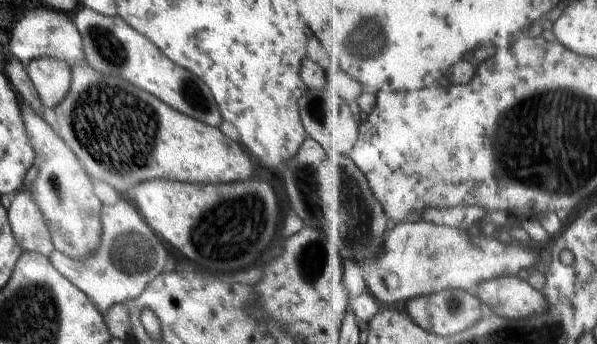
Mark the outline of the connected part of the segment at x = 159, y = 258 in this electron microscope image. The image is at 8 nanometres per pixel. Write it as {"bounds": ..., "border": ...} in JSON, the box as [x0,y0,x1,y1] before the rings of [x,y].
{"bounds":[47,200,171,316],"border":[[[118,200],[115,204],[104,205],[100,220],[102,240],[88,258],[72,260],[55,250],[47,259],[66,280],[82,290],[104,316],[113,304],[138,298],[156,276],[170,268],[171,262],[164,248],[165,241],[148,226],[132,202]]]}

